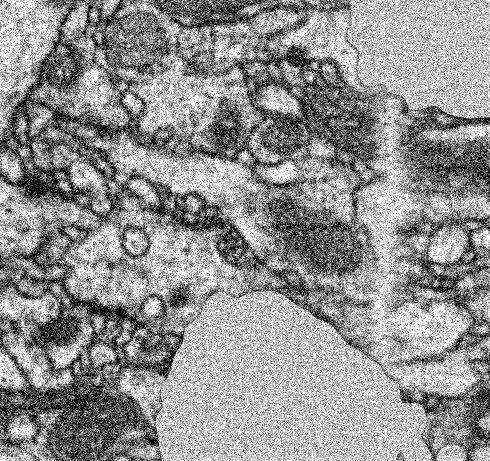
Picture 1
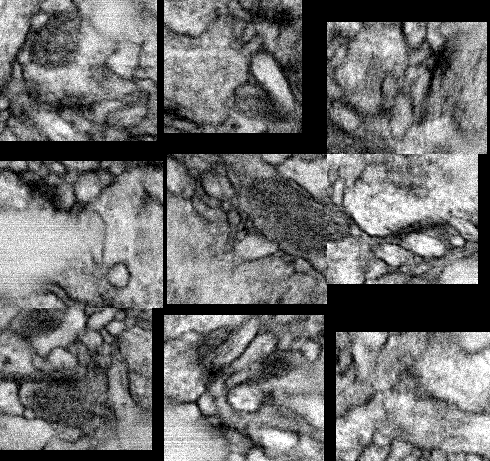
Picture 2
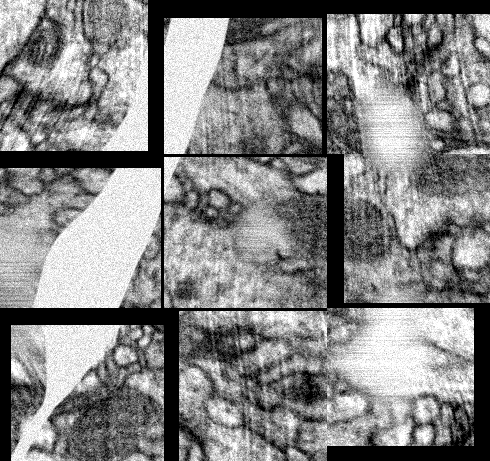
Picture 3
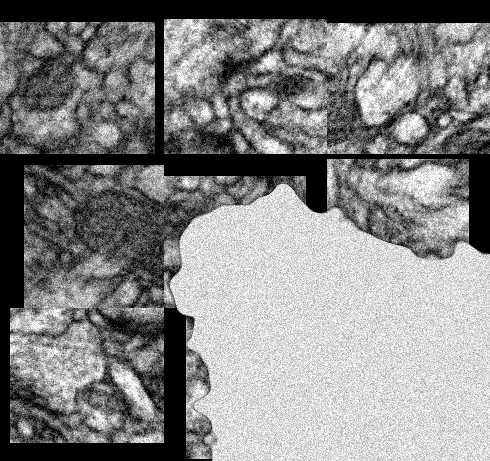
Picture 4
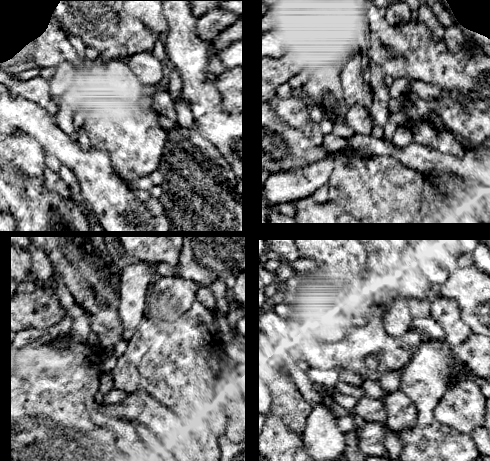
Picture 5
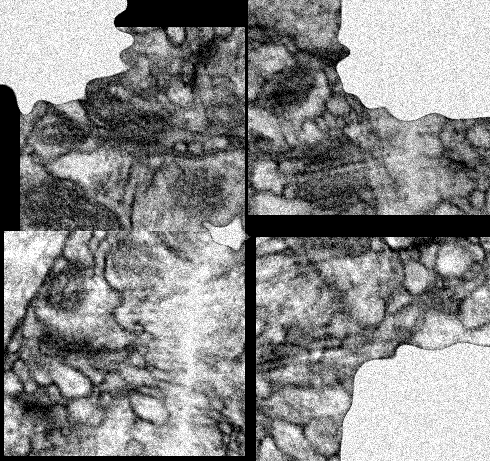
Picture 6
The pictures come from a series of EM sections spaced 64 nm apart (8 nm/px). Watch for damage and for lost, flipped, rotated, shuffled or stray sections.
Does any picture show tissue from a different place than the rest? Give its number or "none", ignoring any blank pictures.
none

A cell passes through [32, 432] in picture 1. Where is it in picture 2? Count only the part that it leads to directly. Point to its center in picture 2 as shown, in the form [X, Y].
[4, 399]

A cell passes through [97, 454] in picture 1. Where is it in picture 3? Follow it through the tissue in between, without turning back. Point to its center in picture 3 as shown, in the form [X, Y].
[106, 432]

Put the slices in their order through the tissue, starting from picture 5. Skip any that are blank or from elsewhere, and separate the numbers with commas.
5, 4, 2, 6, 3, 1

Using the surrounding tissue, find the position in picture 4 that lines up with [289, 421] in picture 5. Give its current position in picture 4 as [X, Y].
[60, 149]

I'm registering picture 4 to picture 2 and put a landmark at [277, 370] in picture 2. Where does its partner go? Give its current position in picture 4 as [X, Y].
[287, 88]

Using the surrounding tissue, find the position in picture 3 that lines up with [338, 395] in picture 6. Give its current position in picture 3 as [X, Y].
[355, 398]

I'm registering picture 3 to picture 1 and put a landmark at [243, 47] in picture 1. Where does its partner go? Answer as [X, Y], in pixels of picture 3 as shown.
[267, 65]

